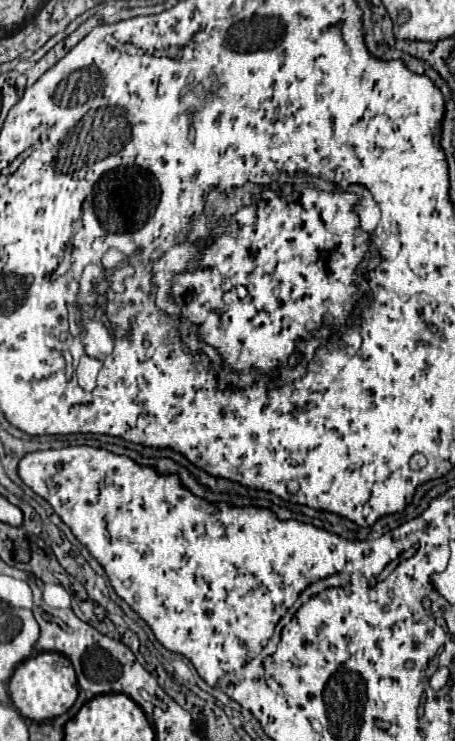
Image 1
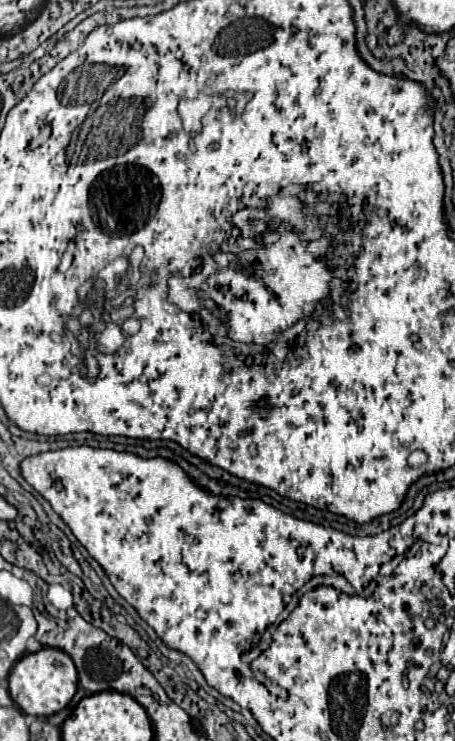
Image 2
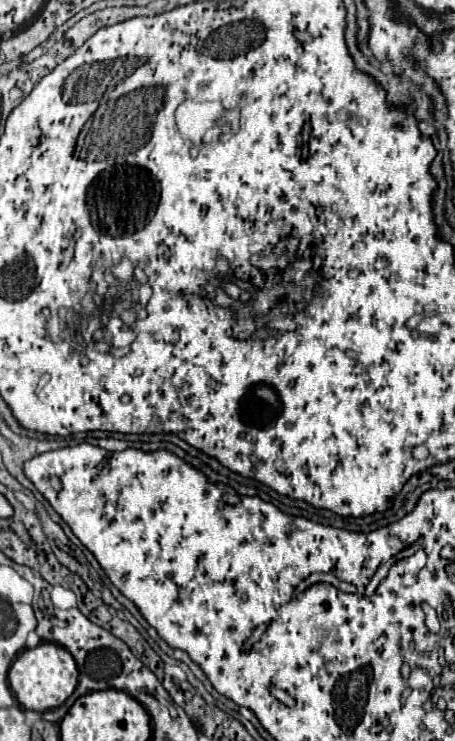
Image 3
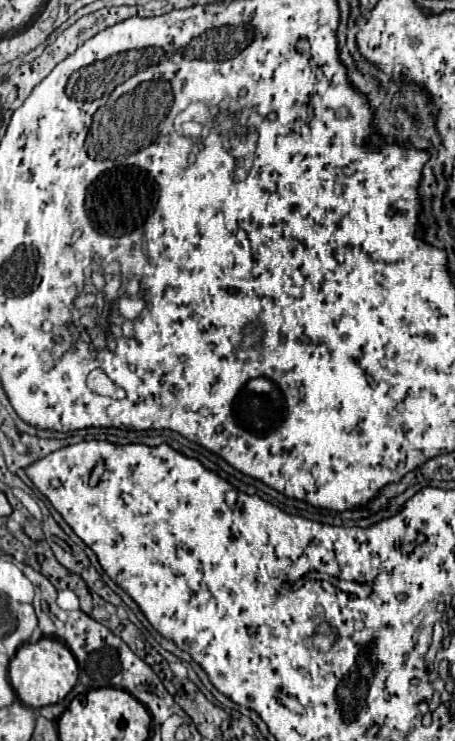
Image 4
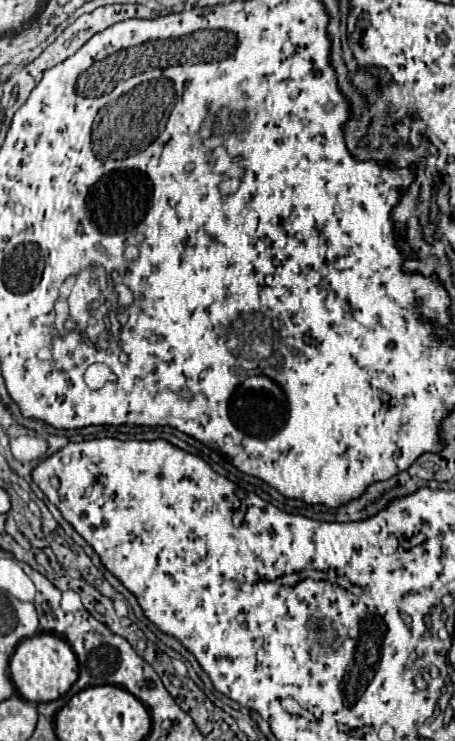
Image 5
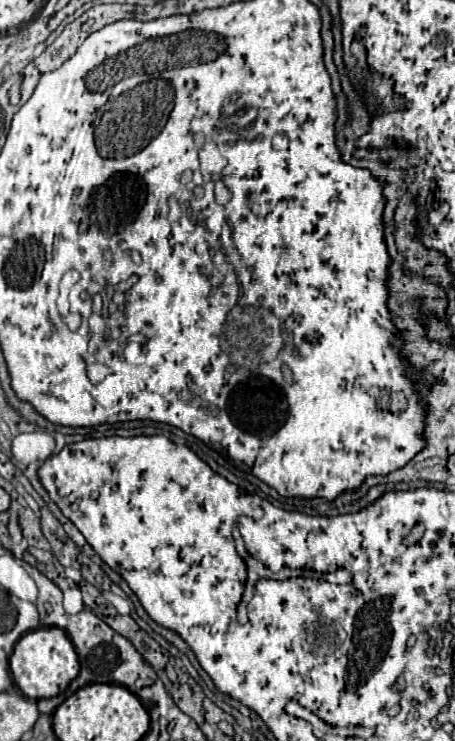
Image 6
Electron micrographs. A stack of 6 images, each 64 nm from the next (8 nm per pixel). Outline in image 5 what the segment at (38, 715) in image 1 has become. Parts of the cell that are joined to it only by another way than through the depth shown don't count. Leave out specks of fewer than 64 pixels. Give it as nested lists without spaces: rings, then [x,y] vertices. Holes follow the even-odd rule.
[[[40,632],[30,638],[24,638],[16,646],[16,652],[10,658],[10,676],[22,698],[36,702],[36,704],[52,702],[52,700],[60,698],[62,694],[66,694],[70,690],[72,682],[76,682],[78,660],[76,660],[76,654],[72,652],[70,644],[64,638],[50,634],[50,632]]]

